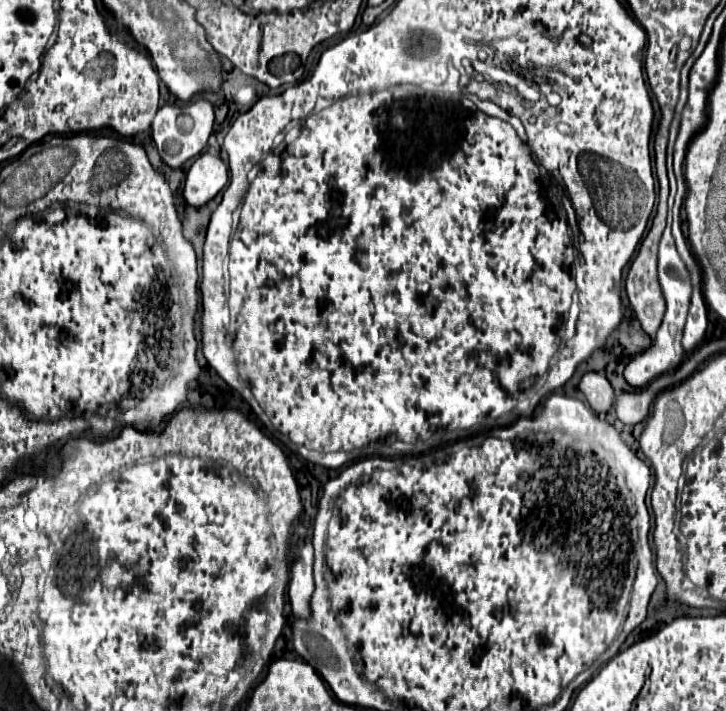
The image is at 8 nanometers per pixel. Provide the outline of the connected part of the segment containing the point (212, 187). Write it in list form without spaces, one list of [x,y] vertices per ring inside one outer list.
[[[214,153],[200,155],[186,175],[184,199],[190,207],[202,207],[224,189],[228,181],[228,169]]]

